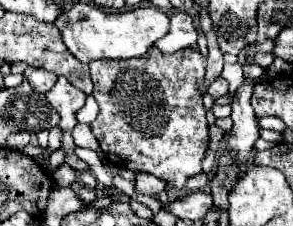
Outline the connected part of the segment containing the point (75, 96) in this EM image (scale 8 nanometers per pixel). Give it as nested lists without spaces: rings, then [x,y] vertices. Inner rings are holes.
[[[58,77],[56,85],[46,93],[48,101],[54,105],[54,109],[60,113],[60,123],[58,127],[62,129],[62,151],[66,155],[66,165],[70,165],[76,173],[90,173],[90,165],[82,159],[76,157],[74,149],[74,139],[72,139],[72,129],[78,123],[76,121],[76,111],[84,105],[86,93],[70,85],[64,77]]]

